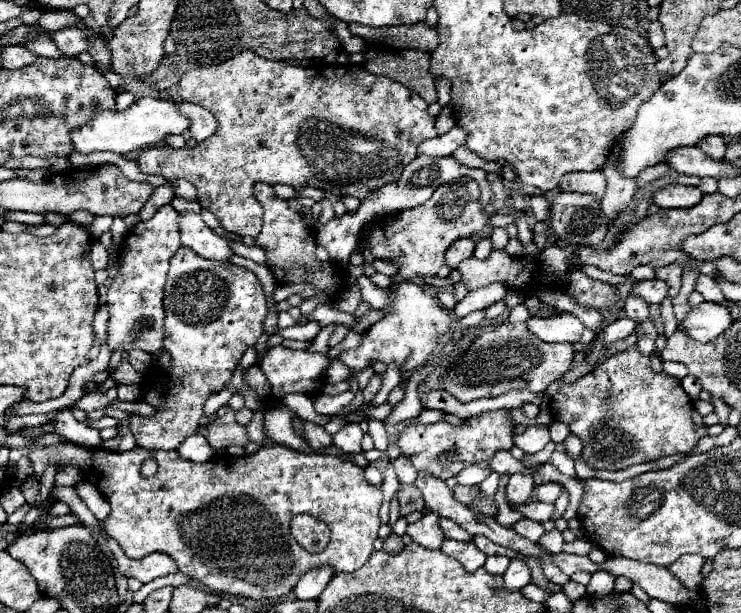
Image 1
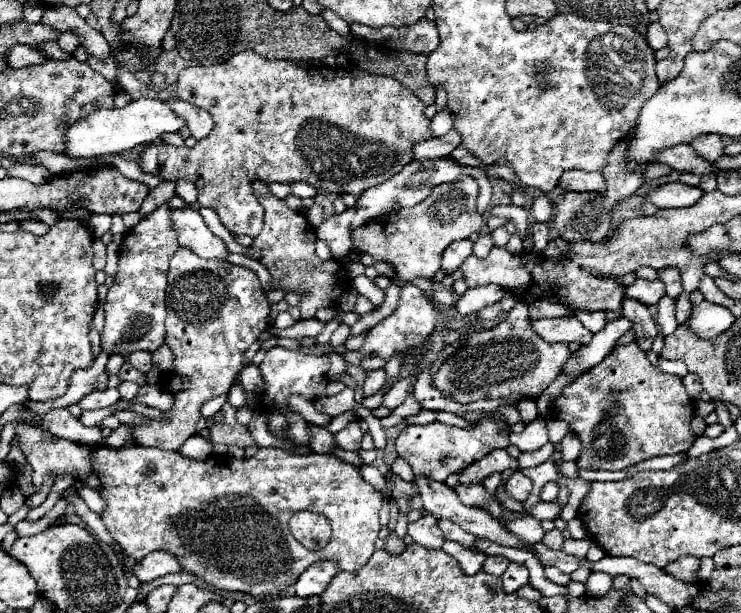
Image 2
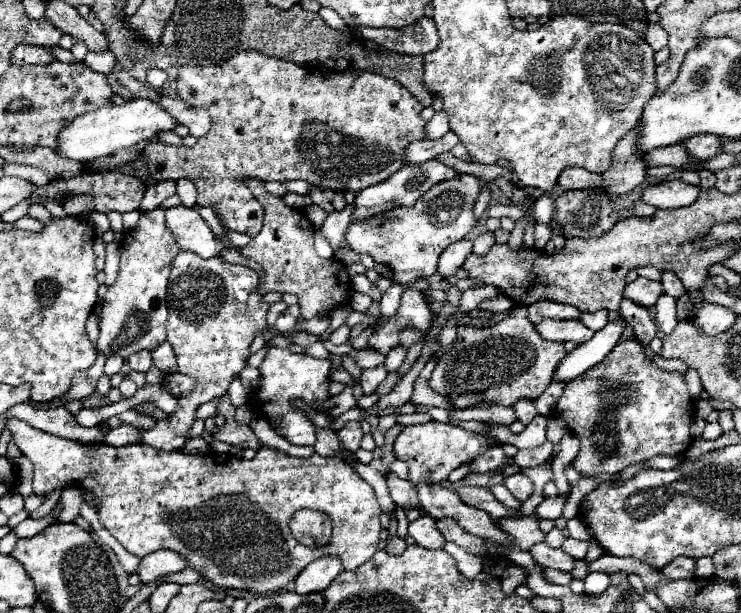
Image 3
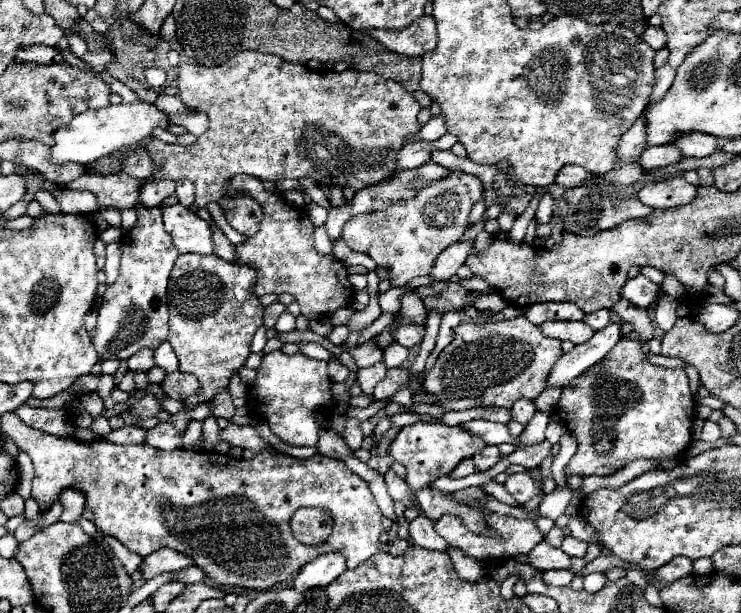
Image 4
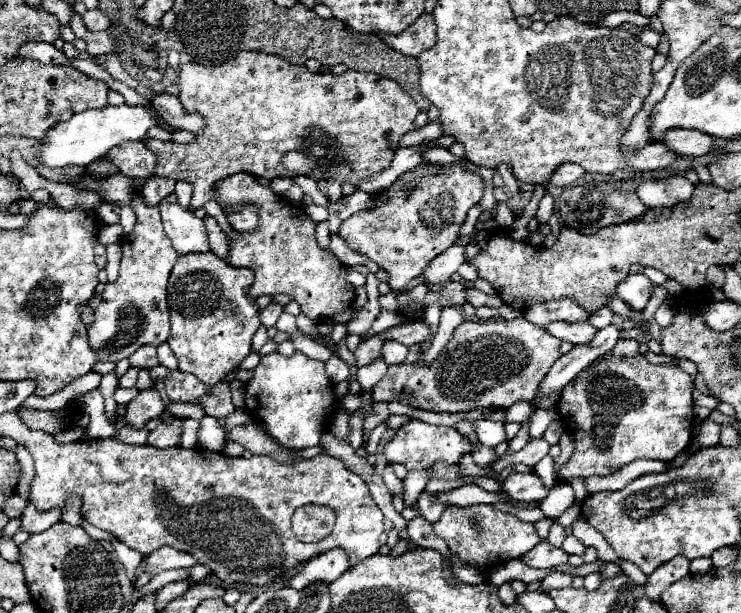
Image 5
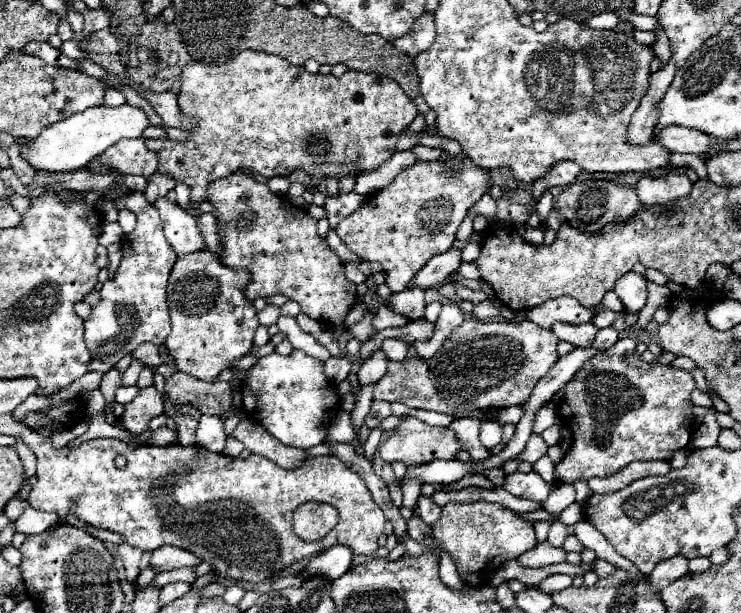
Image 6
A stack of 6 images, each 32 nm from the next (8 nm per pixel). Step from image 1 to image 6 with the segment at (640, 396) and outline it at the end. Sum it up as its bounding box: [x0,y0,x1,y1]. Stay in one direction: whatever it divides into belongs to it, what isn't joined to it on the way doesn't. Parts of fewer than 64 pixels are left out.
[554,338,694,484]

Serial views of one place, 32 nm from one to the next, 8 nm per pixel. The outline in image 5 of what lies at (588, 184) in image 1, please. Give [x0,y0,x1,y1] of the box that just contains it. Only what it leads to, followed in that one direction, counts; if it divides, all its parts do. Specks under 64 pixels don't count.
[548,164,586,186]

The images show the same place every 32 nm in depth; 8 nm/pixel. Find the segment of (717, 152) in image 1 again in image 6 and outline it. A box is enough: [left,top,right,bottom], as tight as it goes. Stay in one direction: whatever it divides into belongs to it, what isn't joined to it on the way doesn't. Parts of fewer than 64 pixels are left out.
[656,128,710,156]

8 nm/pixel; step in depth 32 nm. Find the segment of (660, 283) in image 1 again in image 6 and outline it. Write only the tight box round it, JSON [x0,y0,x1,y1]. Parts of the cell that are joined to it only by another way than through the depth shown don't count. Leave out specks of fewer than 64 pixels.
[616,272,646,312]

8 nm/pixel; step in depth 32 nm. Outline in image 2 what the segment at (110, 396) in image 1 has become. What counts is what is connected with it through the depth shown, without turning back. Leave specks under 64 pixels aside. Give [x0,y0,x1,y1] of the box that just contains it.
[80,388,120,410]

